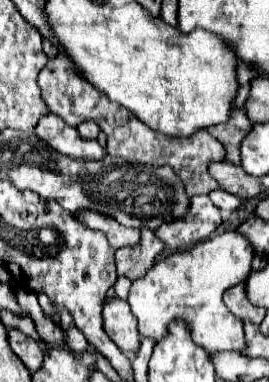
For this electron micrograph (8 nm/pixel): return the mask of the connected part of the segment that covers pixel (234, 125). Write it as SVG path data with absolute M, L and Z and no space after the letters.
M233 108L225 124L215 124L213 128L205 128L205 130L223 144L225 160L239 164L239 142L245 138L249 128L251 128L251 122L247 120L245 110Z

